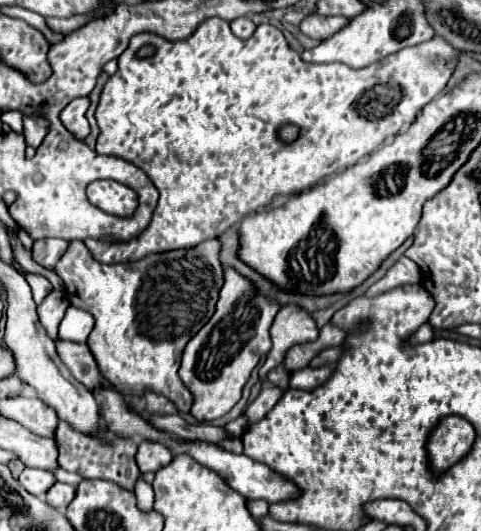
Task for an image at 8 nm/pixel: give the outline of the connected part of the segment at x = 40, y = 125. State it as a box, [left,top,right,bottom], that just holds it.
[23,115,49,147]

